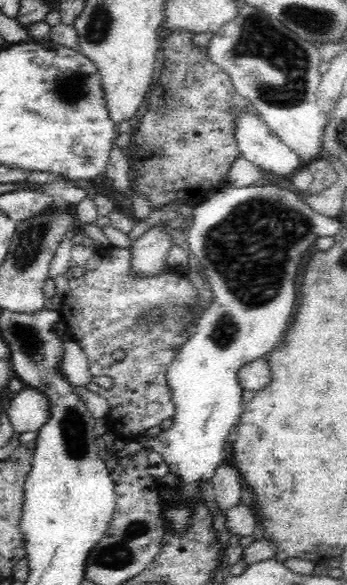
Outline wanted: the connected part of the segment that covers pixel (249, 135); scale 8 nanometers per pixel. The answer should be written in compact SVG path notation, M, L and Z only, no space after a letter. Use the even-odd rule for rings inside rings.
M246 111L237 114L235 139L241 155L263 171L290 178L302 167L300 157L270 133L269 126L258 115Z

